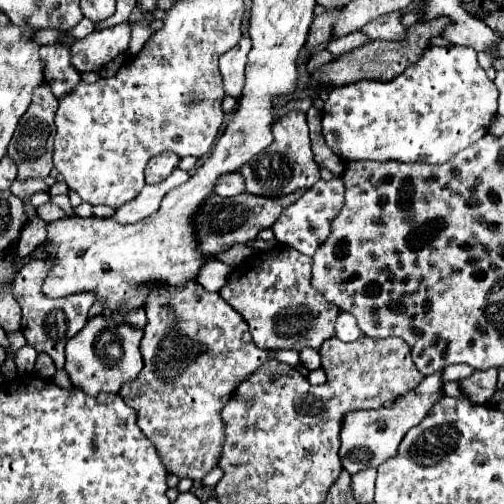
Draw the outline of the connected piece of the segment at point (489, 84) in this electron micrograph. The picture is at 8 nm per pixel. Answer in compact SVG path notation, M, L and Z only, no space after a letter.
M450 45L450 47L428 47L424 49L424 53L420 55L420 59L412 65L408 65L400 75L396 75L392 81L356 81L356 83L348 83L348 85L340 85L336 89L330 91L328 101L324 103L324 111L322 111L322 133L324 139L328 143L328 147L344 161L354 161L354 159L372 159L372 161L430 161L430 163L444 163L448 161L448 157L452 157L452 153L458 153L460 149L466 149L468 145L476 143L480 137L484 137L488 133L488 125L494 119L498 109L498 89L494 85L494 81L488 79L486 71L480 67L478 59L476 59L476 49L472 47L464 47L464 45Z

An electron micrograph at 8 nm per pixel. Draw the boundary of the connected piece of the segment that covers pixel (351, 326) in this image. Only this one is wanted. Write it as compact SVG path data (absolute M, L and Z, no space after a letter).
M340 313L336 319L334 333L340 341L356 341L360 337L360 329L356 325L356 319L348 313Z

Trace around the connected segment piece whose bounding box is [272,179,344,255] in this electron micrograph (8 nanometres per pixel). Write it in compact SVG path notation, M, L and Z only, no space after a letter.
M320 179L296 203L292 203L290 207L286 207L280 213L280 217L272 225L272 231L274 231L274 235L280 243L290 245L290 247L298 249L304 255L312 255L316 251L316 245L320 245L320 241L324 241L324 237L328 237L330 221L340 211L342 201L344 201L342 181L340 179L330 179L330 181Z

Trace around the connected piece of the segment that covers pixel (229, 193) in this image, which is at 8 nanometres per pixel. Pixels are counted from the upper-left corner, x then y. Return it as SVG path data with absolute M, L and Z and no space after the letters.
M226 173L220 175L214 183L214 193L220 197L234 197L244 193L244 181L238 173Z

